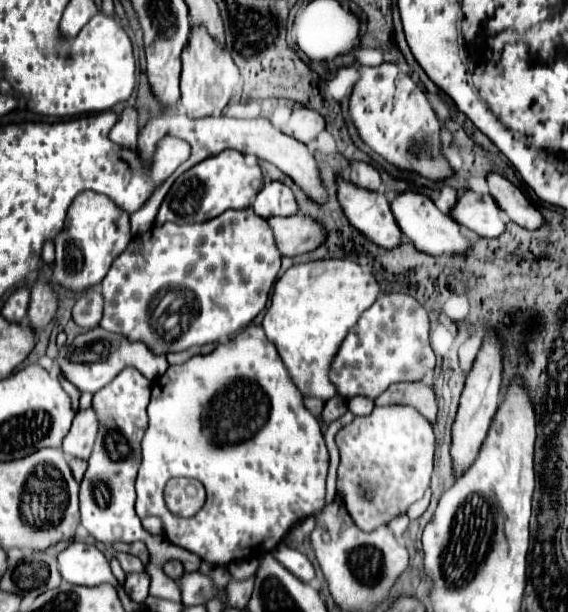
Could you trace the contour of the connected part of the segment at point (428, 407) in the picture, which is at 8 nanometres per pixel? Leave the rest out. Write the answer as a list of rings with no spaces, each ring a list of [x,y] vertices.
[[[394,383],[376,401],[376,407],[384,405],[410,405],[418,409],[430,423],[436,419],[436,399],[428,385],[418,383]]]

